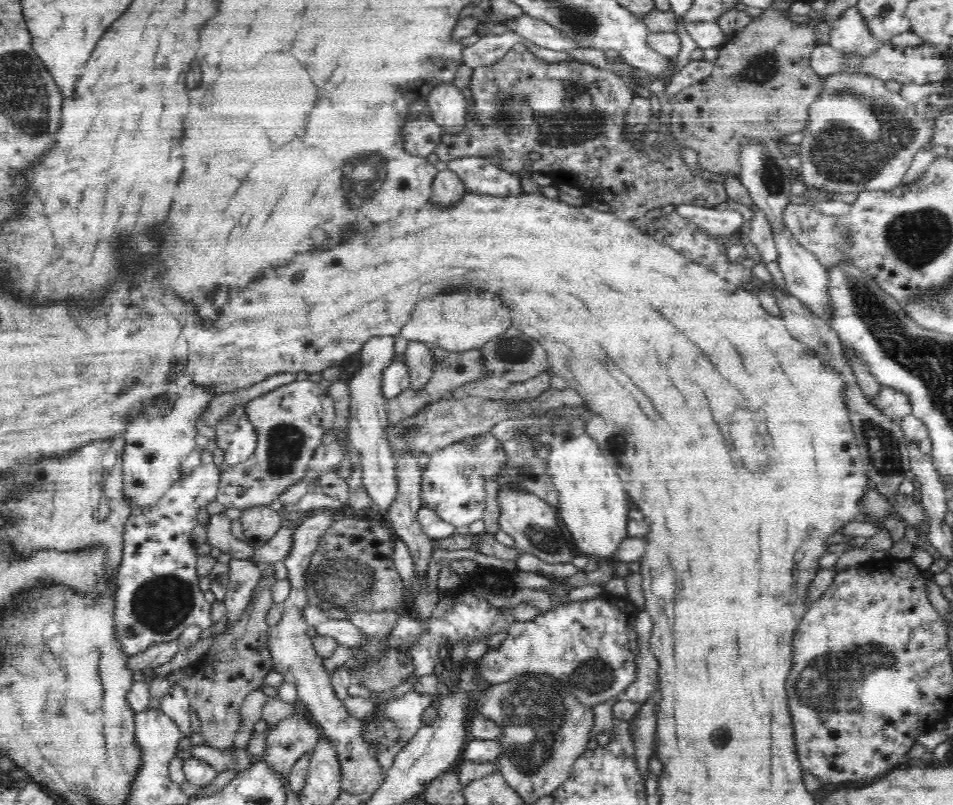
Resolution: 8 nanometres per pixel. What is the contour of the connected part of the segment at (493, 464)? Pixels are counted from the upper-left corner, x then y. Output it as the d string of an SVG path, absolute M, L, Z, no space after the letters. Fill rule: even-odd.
M491 432L469 436L434 453L422 463L421 501L423 505L436 512L441 520L450 524L455 530L466 530L473 522L483 520L486 510L486 484L499 481L505 476L511 458L512 456L504 450L504 441Z

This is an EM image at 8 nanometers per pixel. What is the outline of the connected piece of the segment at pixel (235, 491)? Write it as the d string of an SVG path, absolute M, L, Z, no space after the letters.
M306 377L252 399L247 409L256 427L258 449L247 464L230 467L221 476L216 501L226 509L270 505L288 486L302 480L314 453L330 440L329 432L336 428L335 410L327 389Z

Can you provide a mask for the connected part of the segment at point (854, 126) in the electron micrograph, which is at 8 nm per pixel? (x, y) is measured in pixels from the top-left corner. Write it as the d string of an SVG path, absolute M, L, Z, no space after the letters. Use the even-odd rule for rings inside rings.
M838 74L824 77L826 90L819 102L812 108L811 123L804 128L806 136L800 144L802 176L800 181L807 190L825 194L858 194L884 192L902 184L914 154L932 136L932 120L922 120L912 107L899 95L890 92L879 80L867 76Z

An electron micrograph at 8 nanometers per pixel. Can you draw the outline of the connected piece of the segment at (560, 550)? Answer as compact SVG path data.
M502 484L496 492L500 508L500 529L512 536L515 548L520 552L532 553L548 564L571 562L574 558L567 547L556 521L556 512L547 500L519 485Z

